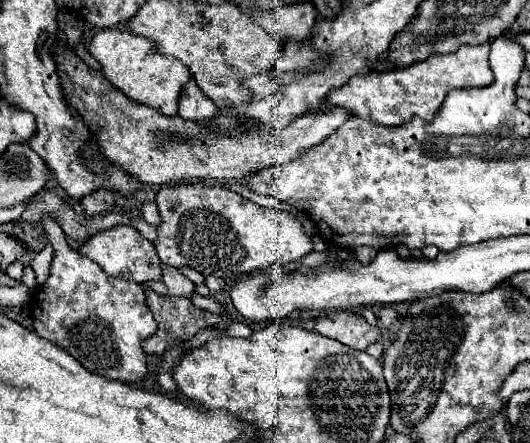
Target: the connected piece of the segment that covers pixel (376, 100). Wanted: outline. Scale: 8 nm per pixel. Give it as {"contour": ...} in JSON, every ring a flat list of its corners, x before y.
{"contour":[[490,45,460,47,456,53,432,55,426,61,414,63,404,69,392,71,370,71,366,75,352,77,344,87,328,93,328,105,338,105,354,111,354,115,370,119,380,125,402,125,412,115,420,115,424,121,430,121,440,109,444,97,452,89,466,87,486,87,494,81,490,63,488,63]]}

